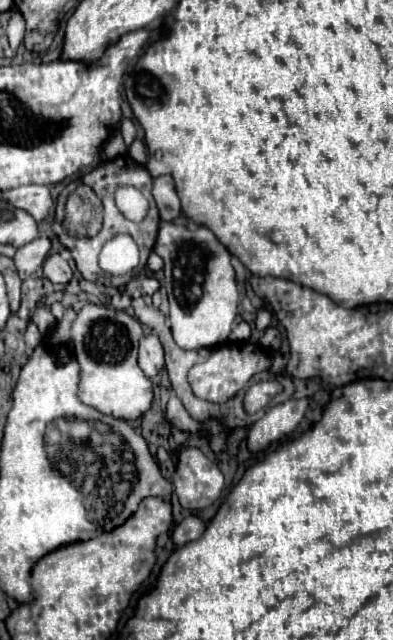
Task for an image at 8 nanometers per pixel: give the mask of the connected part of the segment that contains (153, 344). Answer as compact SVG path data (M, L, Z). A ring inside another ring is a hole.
M155 334L143 336L139 346L139 368L145 372L147 378L155 378L163 368L163 346Z

